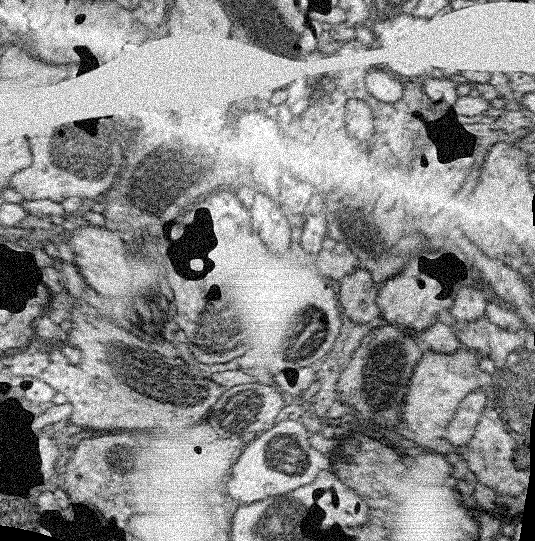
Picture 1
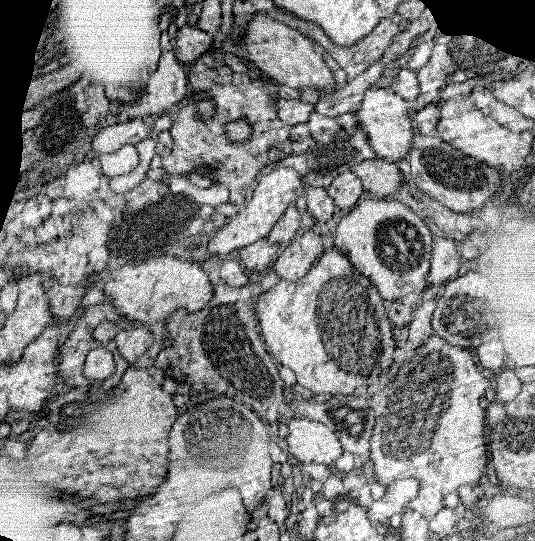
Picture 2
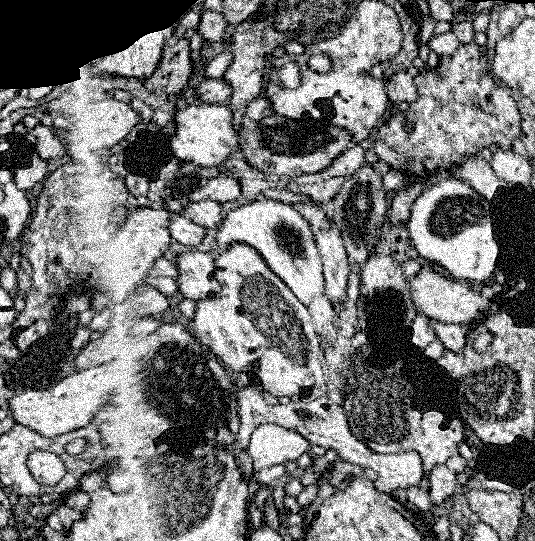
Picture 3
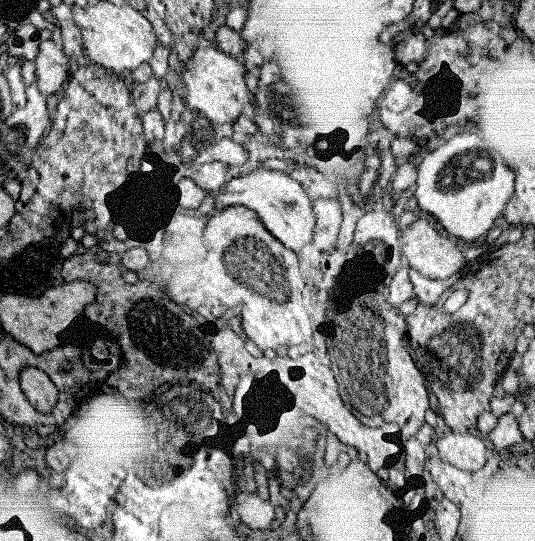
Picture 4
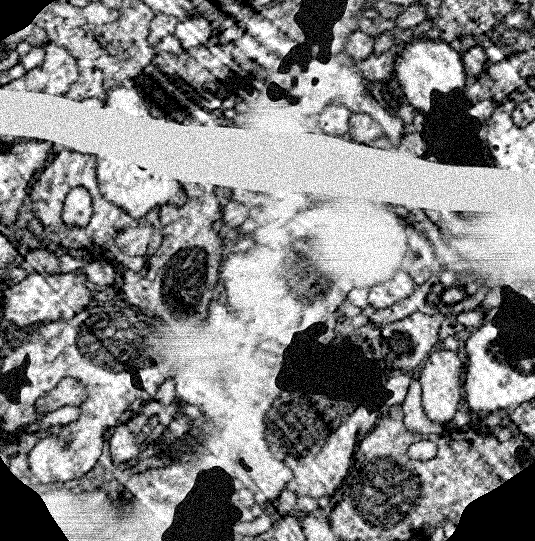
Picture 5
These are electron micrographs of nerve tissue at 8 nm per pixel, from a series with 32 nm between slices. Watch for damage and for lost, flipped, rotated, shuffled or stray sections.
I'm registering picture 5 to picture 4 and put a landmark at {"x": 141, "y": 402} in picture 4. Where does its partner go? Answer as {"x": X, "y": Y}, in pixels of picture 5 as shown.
{"x": 126, "y": 302}

